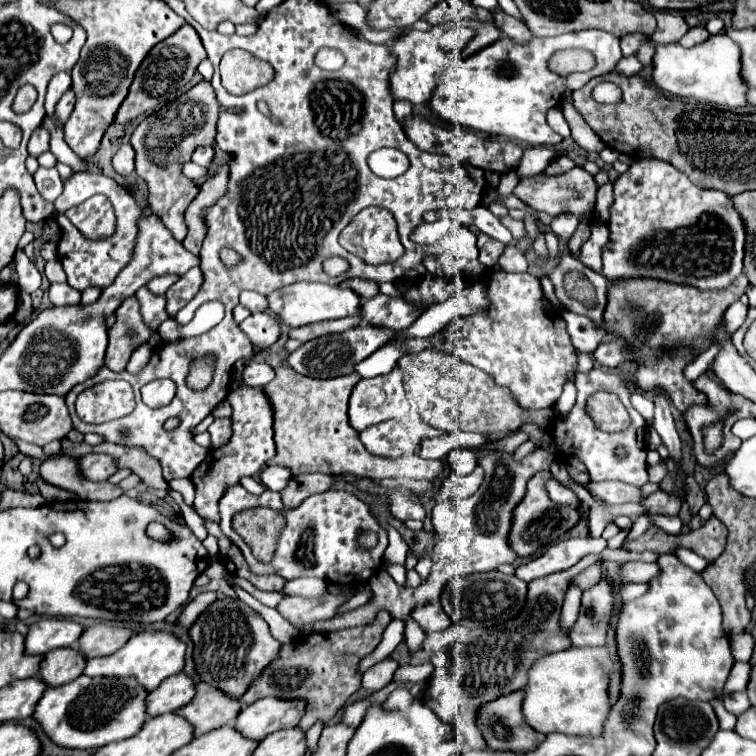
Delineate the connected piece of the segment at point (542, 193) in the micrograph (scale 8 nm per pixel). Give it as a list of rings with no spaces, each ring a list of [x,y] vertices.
[[[574,168],[562,176],[544,176],[536,174],[532,178],[522,178],[520,184],[516,186],[514,194],[528,204],[530,208],[538,212],[546,212],[550,216],[558,216],[562,212],[572,212],[576,216],[588,216],[594,212],[594,202],[596,202],[596,182],[594,178],[584,170],[584,168]]]

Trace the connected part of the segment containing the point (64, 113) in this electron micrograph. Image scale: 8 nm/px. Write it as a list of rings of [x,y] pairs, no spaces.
[[[70,88],[70,90],[64,92],[64,96],[60,98],[60,102],[56,104],[56,116],[58,116],[62,122],[66,122],[68,116],[72,114],[72,110],[74,110],[74,92],[72,92],[72,88]]]

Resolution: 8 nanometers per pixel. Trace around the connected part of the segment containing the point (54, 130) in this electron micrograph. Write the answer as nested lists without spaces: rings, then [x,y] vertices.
[[[44,118],[42,126],[50,132],[50,147],[51,152],[56,156],[57,160],[70,166],[74,172],[82,172],[87,168],[86,163],[79,158],[64,142],[63,127],[55,126],[54,123]]]

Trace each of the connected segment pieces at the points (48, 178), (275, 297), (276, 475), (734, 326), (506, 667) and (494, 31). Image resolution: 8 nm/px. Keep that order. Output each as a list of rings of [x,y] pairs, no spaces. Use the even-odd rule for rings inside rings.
[[[40,166],[34,172],[34,182],[36,182],[38,192],[50,202],[54,202],[62,192],[62,180],[60,180],[60,174],[56,168],[42,168]]]
[[[296,282],[268,294],[268,302],[270,302],[272,314],[276,314],[284,324],[296,328],[296,326],[322,322],[322,320],[354,316],[360,310],[362,296],[358,296],[346,286],[330,286],[330,284],[320,284],[320,282]]]
[[[268,466],[268,468],[264,468],[262,474],[260,474],[260,482],[262,482],[268,490],[276,490],[276,492],[280,492],[280,490],[288,484],[290,478],[292,478],[290,470],[288,470],[288,468],[282,468],[282,466]]]
[[[734,302],[728,306],[728,310],[724,312],[724,320],[726,320],[726,328],[730,334],[742,326],[742,322],[746,320],[746,310],[748,306],[742,302]]]
[[[586,556],[570,570],[554,572],[544,578],[532,580],[528,584],[528,596],[522,614],[506,620],[502,630],[492,628],[492,632],[490,630],[480,632],[480,630],[468,630],[460,624],[452,624],[444,632],[436,632],[434,636],[430,636],[428,646],[430,646],[430,662],[434,664],[434,672],[426,684],[426,704],[434,710],[438,718],[442,718],[454,730],[466,736],[466,744],[464,744],[466,748],[470,750],[484,748],[484,740],[474,724],[476,710],[482,704],[496,700],[498,696],[510,694],[514,690],[526,688],[528,668],[534,664],[534,660],[558,650],[566,650],[570,646],[568,634],[564,634],[560,628],[560,610],[562,610],[564,594],[568,590],[570,580],[576,574],[580,574],[584,568],[594,564],[596,560],[598,556]],[[470,640],[472,640],[472,654],[470,654]]]
[[[468,20],[468,26],[472,26],[478,32],[478,36],[470,42],[470,48],[466,48],[466,52],[468,52],[466,58],[472,56],[472,54],[476,54],[476,52],[480,52],[482,48],[494,44],[500,38],[500,30],[496,28],[494,22],[478,22],[478,20],[470,22]]]

